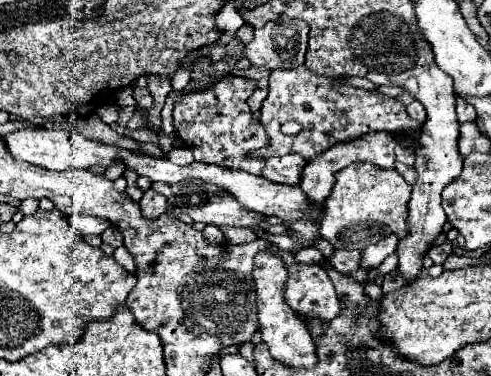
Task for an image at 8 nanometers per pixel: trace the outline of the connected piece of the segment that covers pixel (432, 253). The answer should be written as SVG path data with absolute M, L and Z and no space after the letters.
M442 242L440 246L434 246L428 250L428 256L432 258L434 264L444 264L444 260L448 258L448 254L452 254L452 242Z

